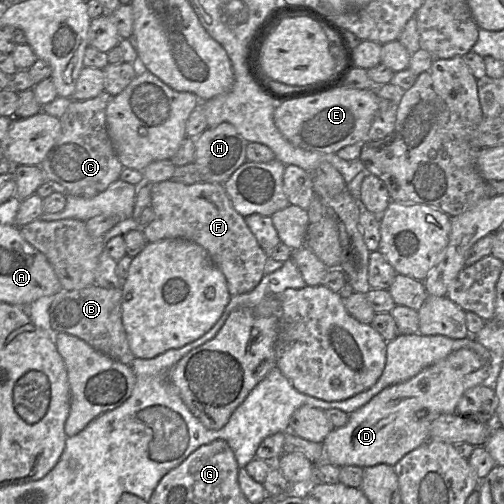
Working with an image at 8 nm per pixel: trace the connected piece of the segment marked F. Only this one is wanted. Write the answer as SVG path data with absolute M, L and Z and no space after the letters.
M171 179L153 183L151 207L153 221L140 228L147 242L183 239L201 246L225 276L231 296L248 293L260 283L268 256L248 228L245 217L234 209L223 184L184 184Z

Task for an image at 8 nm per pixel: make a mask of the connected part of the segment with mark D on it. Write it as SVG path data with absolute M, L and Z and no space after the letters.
M462 348L452 352L411 379L383 389L364 406L349 414L347 424L334 428L324 439L322 455L314 466L323 464L337 467L355 465L362 468L377 464L394 466L407 453L429 441L431 423L442 414L456 413L456 406L462 395L468 389L483 384L488 376L489 362L475 351Z

